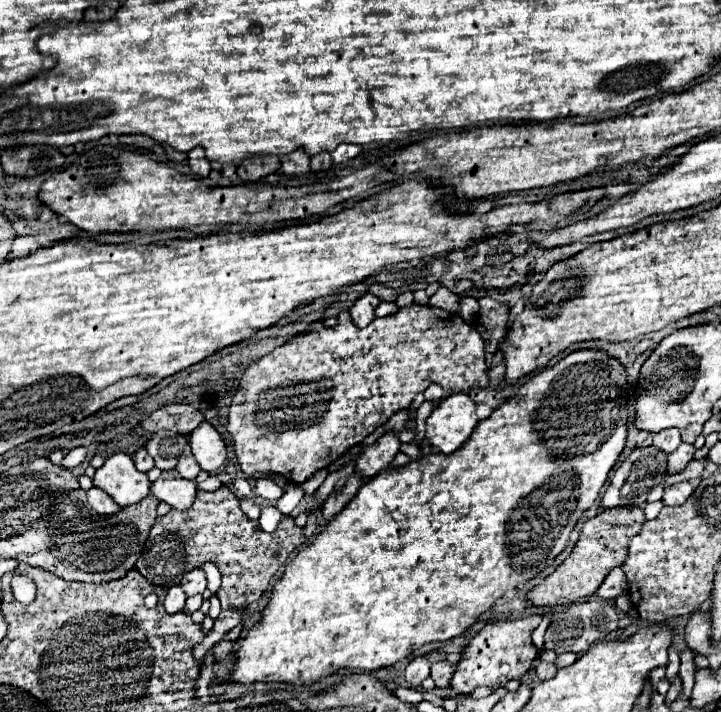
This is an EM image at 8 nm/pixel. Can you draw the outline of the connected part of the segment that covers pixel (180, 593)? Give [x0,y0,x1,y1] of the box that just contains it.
[164,586,186,614]

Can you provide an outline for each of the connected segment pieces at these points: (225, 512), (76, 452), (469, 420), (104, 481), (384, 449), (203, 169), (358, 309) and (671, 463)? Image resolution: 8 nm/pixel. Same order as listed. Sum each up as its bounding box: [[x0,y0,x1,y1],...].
[[136,486,306,610],[62,448,86,470],[426,394,478,454],[92,454,150,506],[354,432,400,480],[188,148,210,178],[350,294,380,328],[666,442,696,476]]

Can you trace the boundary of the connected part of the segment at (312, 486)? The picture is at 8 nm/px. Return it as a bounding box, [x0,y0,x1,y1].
[300,470,328,496]

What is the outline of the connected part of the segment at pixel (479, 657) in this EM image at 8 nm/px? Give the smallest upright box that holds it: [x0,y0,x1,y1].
[450,616,540,696]

